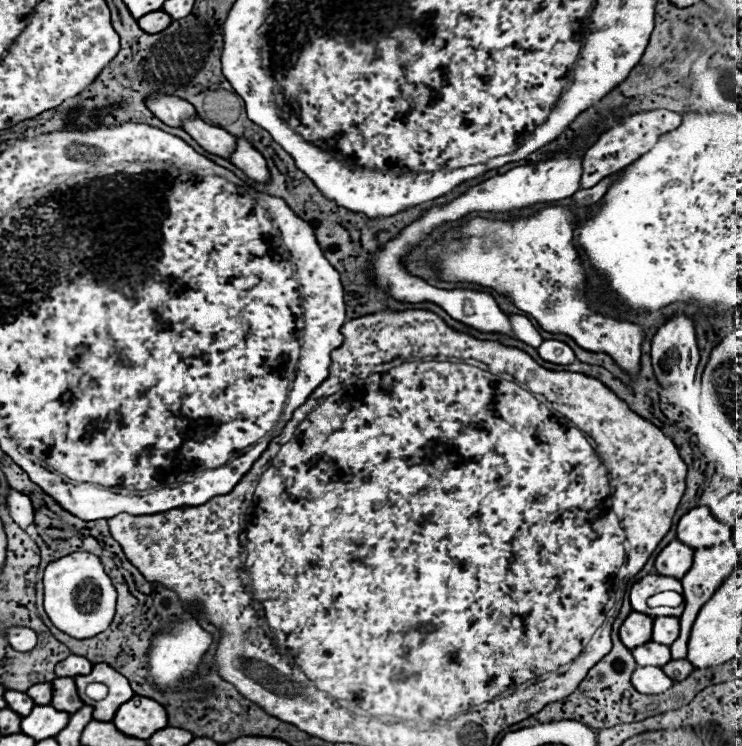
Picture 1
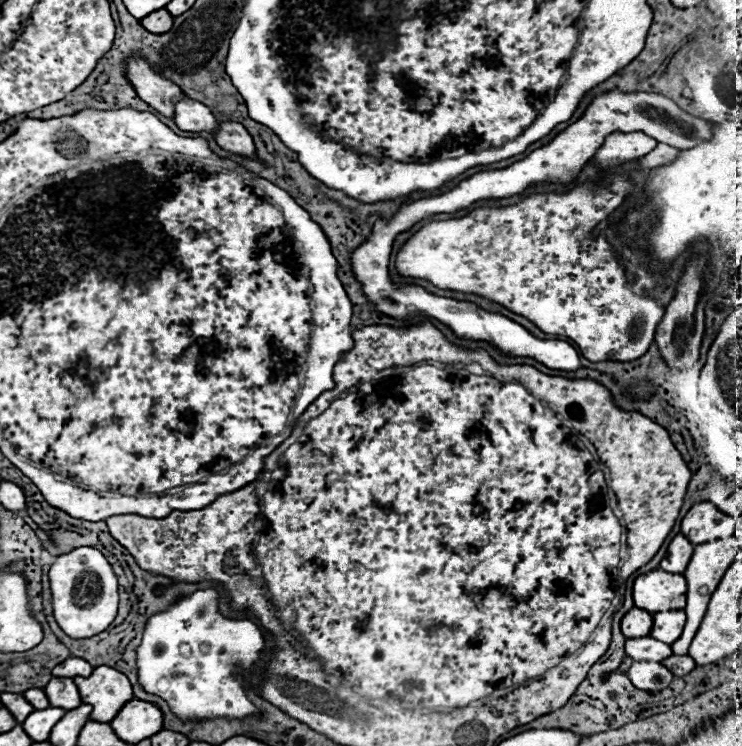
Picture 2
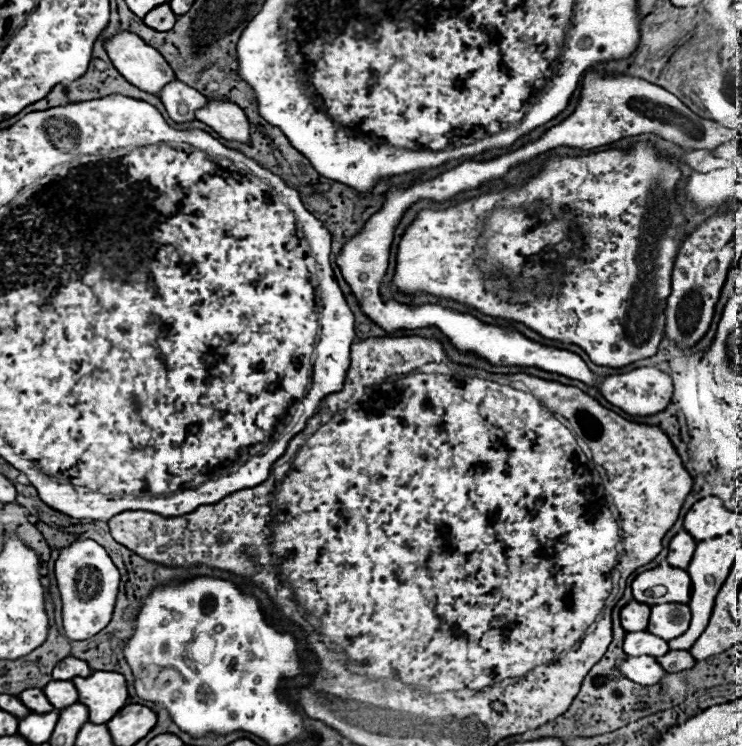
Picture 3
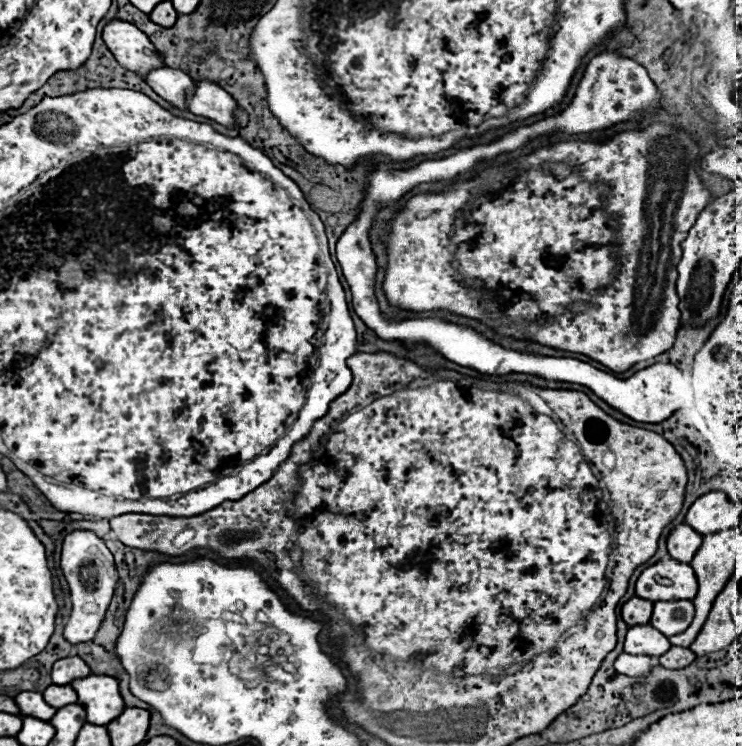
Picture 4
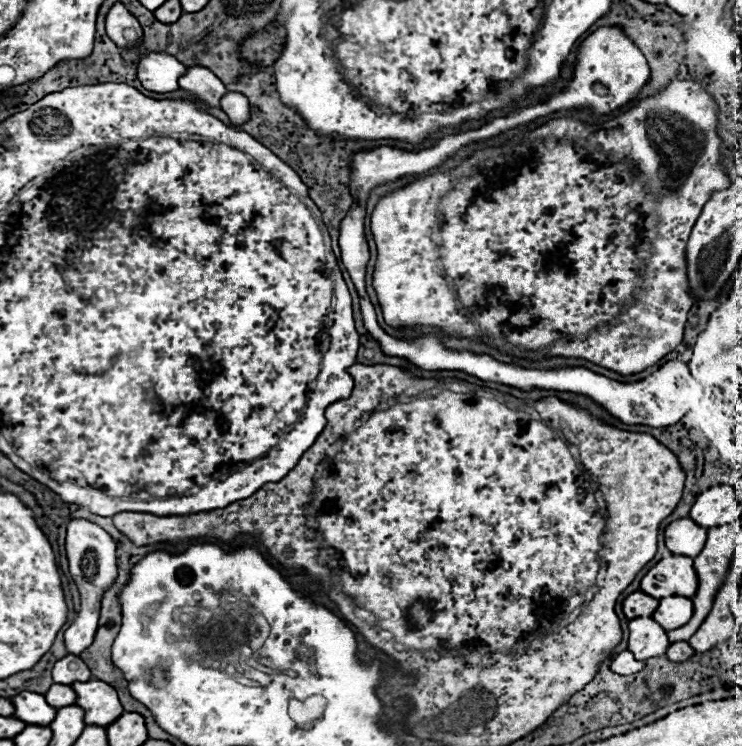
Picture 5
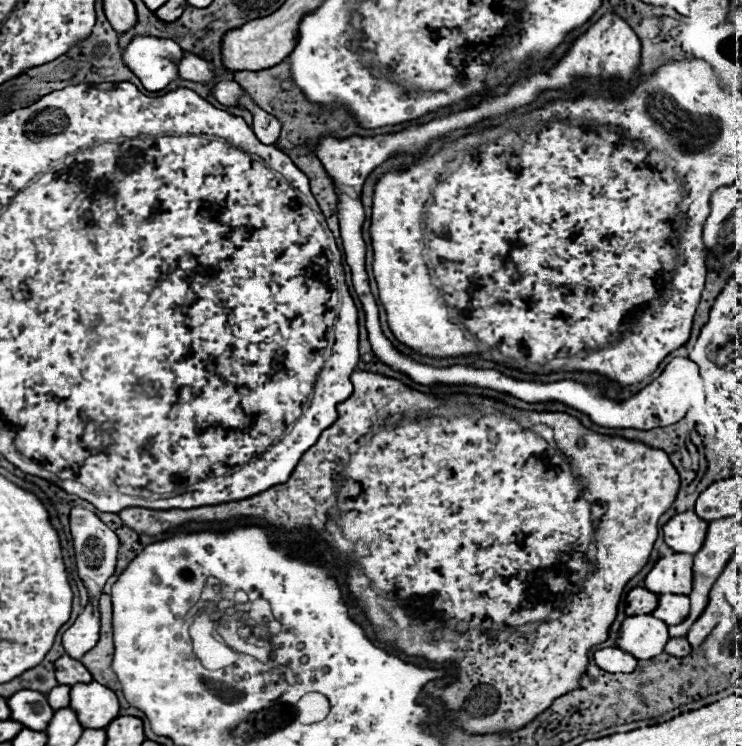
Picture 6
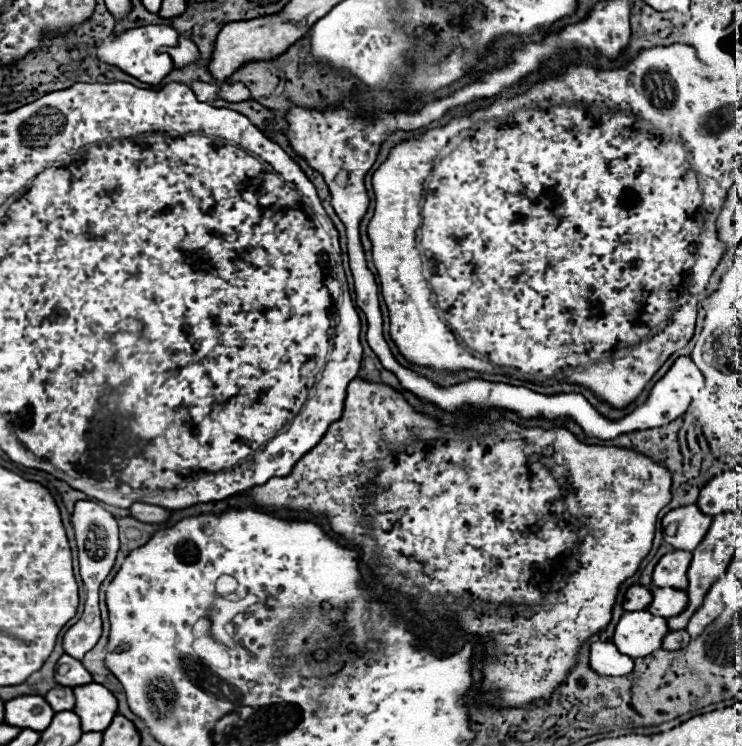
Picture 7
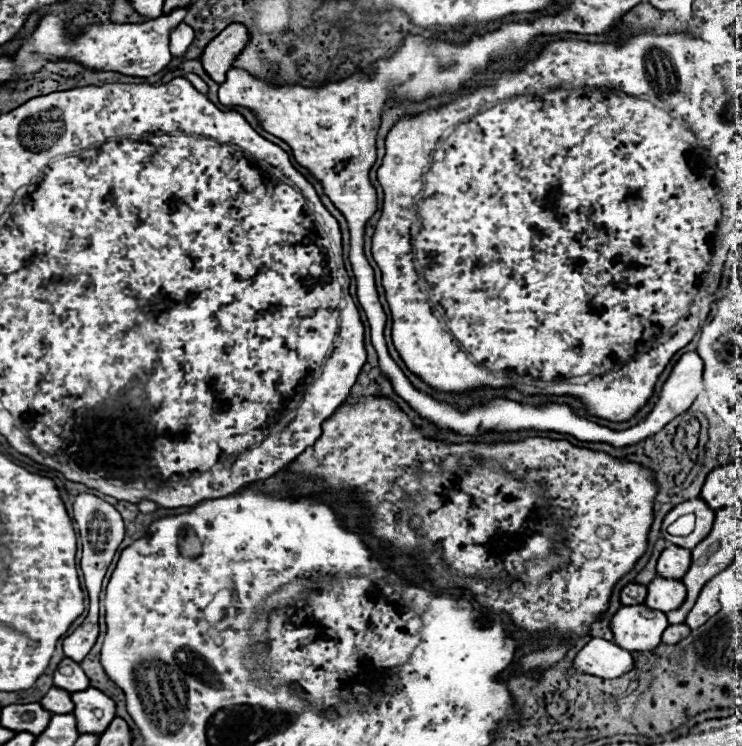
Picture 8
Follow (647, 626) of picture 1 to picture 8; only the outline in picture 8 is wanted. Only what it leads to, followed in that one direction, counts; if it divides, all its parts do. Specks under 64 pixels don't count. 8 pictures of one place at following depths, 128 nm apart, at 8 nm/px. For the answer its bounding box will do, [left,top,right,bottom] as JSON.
[620,582,646,606]

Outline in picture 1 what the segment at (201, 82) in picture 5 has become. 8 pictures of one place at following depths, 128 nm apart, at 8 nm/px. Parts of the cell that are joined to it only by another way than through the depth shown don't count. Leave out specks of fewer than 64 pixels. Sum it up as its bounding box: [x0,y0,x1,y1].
[230,138,270,184]

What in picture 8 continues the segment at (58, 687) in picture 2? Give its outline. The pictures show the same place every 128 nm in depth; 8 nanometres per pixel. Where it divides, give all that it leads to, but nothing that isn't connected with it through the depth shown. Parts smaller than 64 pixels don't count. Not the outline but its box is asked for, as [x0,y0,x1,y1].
[40,688,74,714]

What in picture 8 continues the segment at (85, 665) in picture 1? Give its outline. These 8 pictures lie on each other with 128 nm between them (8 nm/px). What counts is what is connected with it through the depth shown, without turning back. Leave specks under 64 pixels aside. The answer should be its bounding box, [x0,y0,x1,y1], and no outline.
[54,658,88,692]

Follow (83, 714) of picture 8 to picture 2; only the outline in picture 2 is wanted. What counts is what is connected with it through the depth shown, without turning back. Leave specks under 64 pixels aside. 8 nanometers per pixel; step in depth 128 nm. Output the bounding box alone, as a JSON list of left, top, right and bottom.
[74,666,132,723]

